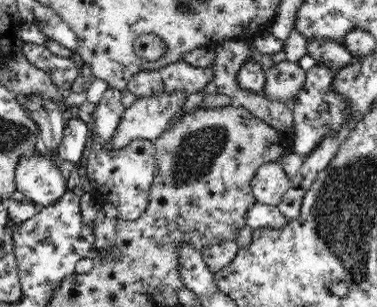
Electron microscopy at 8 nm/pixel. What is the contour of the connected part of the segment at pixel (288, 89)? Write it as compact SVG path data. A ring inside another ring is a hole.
M282 61L275 63L265 73L264 96L279 99L295 98L306 81L306 71L299 67L298 62Z

